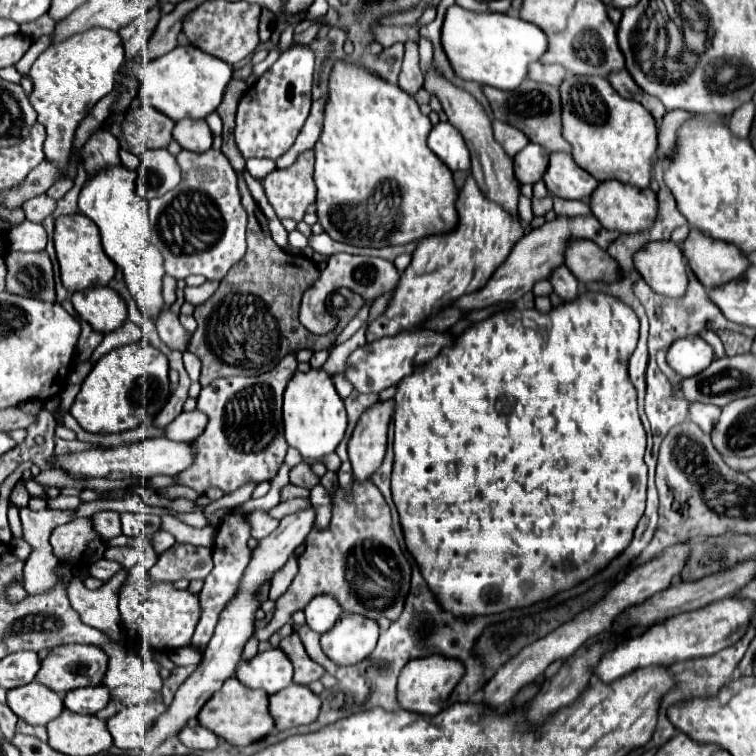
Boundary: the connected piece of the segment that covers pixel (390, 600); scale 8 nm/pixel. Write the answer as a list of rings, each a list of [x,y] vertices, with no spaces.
[[[353,483],[353,495],[347,499],[343,489],[337,491],[333,499],[333,519],[325,531],[311,531],[305,539],[305,551],[299,555],[299,573],[289,585],[289,589],[277,599],[273,619],[263,629],[255,629],[253,637],[257,641],[267,641],[273,633],[277,633],[285,623],[291,623],[291,613],[297,609],[305,609],[305,605],[317,597],[317,595],[331,595],[337,599],[337,603],[343,607],[345,613],[357,613],[365,615],[369,619],[387,617],[389,621],[399,619],[405,597],[409,593],[409,581],[411,581],[411,563],[403,555],[391,521],[391,509],[385,503],[381,491],[371,483]]]

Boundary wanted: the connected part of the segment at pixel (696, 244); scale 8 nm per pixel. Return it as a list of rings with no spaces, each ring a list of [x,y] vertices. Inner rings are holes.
[[[691,229],[689,237],[685,239],[683,255],[687,257],[689,267],[693,269],[697,279],[707,289],[731,283],[749,267],[747,257],[739,251],[737,245],[715,241],[713,237],[707,237],[697,229]]]

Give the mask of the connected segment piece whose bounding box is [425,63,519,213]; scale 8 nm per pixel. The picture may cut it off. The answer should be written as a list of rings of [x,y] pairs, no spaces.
[[[433,63],[429,65],[429,69],[425,73],[425,89],[441,101],[443,111],[449,117],[449,123],[461,131],[461,135],[463,135],[463,139],[465,139],[465,143],[471,151],[471,173],[473,173],[475,181],[479,183],[479,187],[483,187],[485,195],[491,201],[497,201],[499,205],[503,203],[503,207],[509,213],[517,213],[519,187],[517,187],[515,175],[513,175],[513,159],[495,141],[493,129],[491,129],[491,119],[483,111],[483,107],[479,107],[479,101],[471,93],[461,91],[461,87],[455,87],[453,83],[447,83],[447,79],[443,79],[439,75],[439,71],[435,71]]]

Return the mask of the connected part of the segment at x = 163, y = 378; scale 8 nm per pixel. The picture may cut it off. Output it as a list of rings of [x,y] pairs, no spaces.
[[[145,339],[113,349],[93,365],[69,411],[89,433],[121,433],[135,429],[165,407],[171,393],[167,369],[167,357]]]

